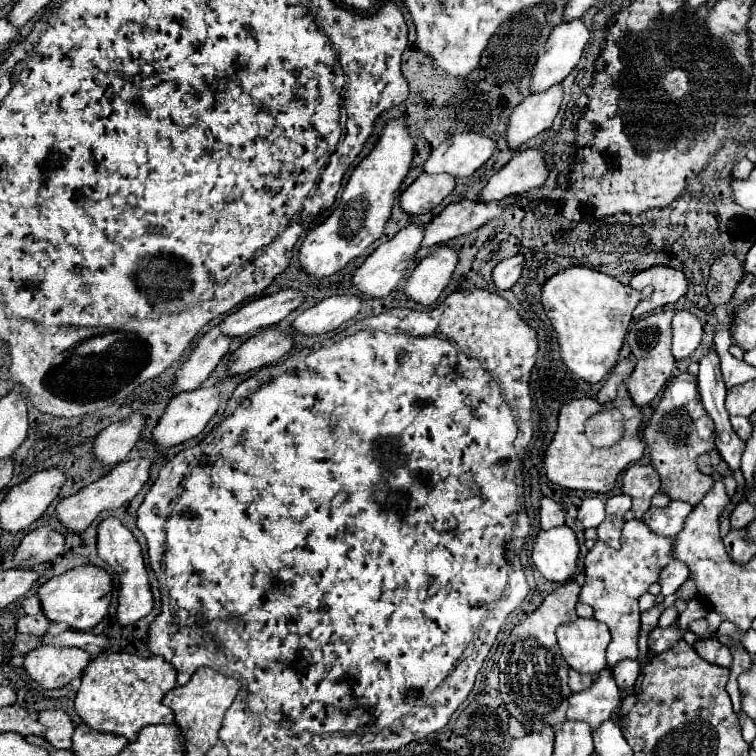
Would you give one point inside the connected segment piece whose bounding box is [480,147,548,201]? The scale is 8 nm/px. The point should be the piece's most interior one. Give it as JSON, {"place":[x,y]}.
{"place":[527,170]}

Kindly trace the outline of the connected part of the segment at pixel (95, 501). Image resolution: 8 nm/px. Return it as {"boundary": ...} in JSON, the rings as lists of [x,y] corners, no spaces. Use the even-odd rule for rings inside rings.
{"boundary":[[[138,457],[138,459],[132,459],[132,461],[122,461],[118,465],[114,465],[104,477],[100,477],[98,481],[82,487],[76,495],[70,495],[66,499],[62,499],[58,505],[56,505],[56,513],[58,513],[58,519],[74,533],[82,533],[96,517],[100,511],[106,511],[106,509],[118,509],[122,507],[126,501],[130,501],[140,489],[142,485],[148,481],[150,477],[150,467],[152,467],[152,459],[148,457]]]}

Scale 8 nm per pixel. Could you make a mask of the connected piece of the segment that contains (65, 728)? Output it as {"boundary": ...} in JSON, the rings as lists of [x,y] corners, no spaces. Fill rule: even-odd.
{"boundary":[[[40,711],[38,713],[40,723],[46,725],[46,739],[54,747],[70,749],[72,747],[72,735],[74,735],[74,723],[68,713],[64,711]]]}

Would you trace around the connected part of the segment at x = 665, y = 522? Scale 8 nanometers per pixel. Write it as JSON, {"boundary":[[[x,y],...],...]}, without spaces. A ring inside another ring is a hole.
{"boundary":[[[670,501],[666,507],[650,507],[648,515],[644,515],[644,523],[648,523],[648,527],[658,533],[658,535],[666,535],[666,537],[676,537],[682,529],[684,523],[688,519],[688,515],[692,513],[694,505],[684,503],[684,501]]]}

